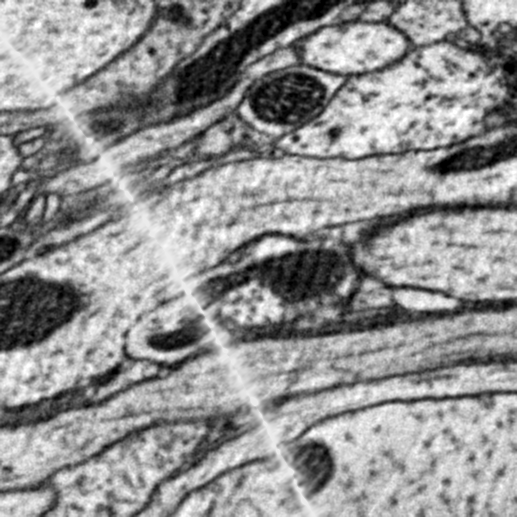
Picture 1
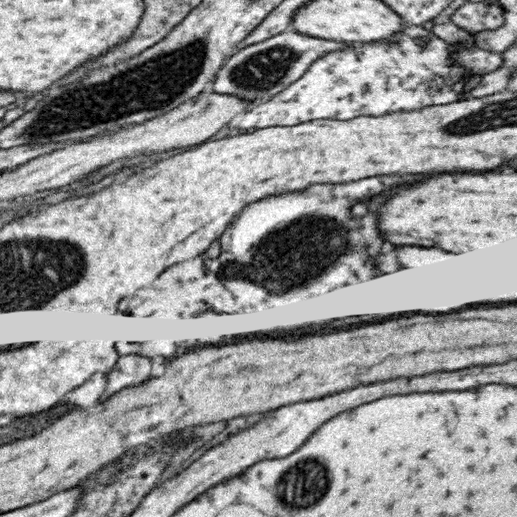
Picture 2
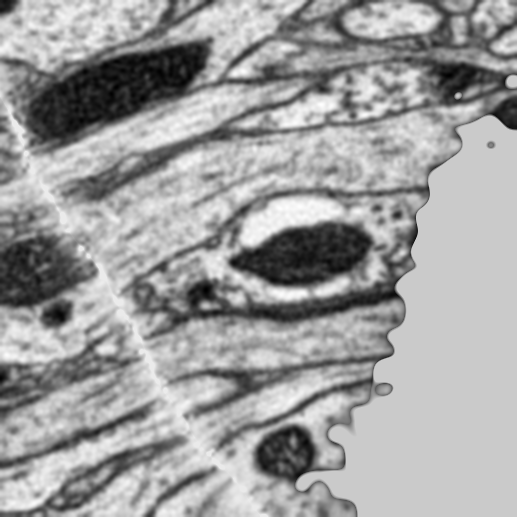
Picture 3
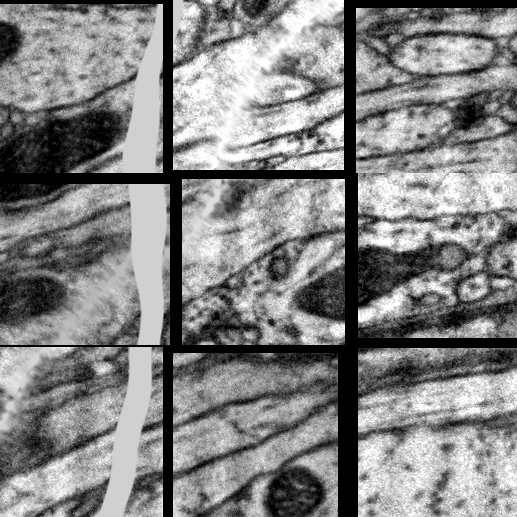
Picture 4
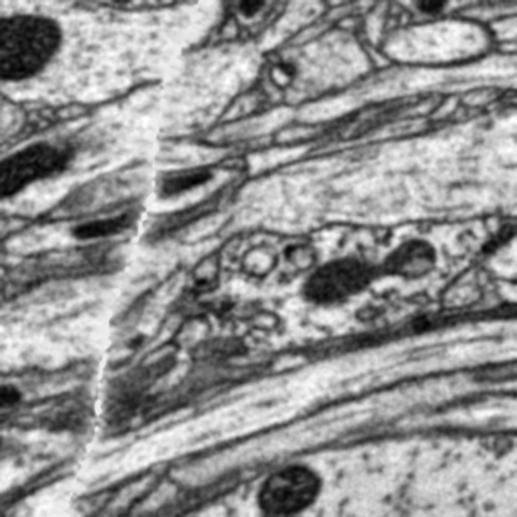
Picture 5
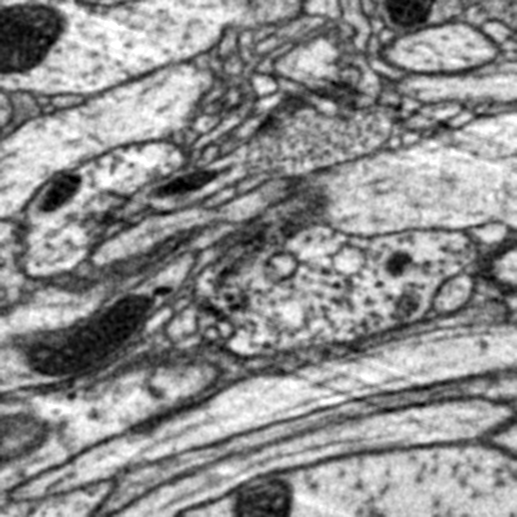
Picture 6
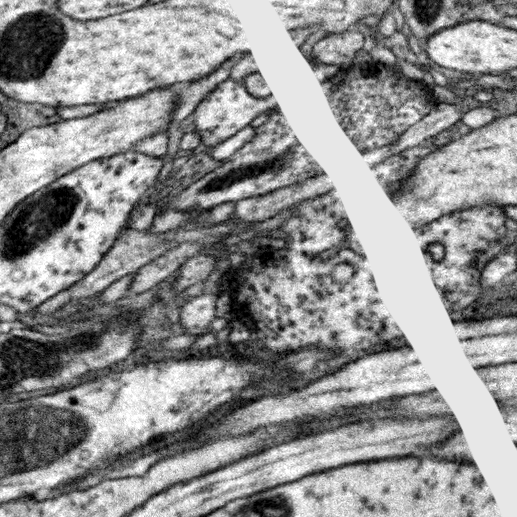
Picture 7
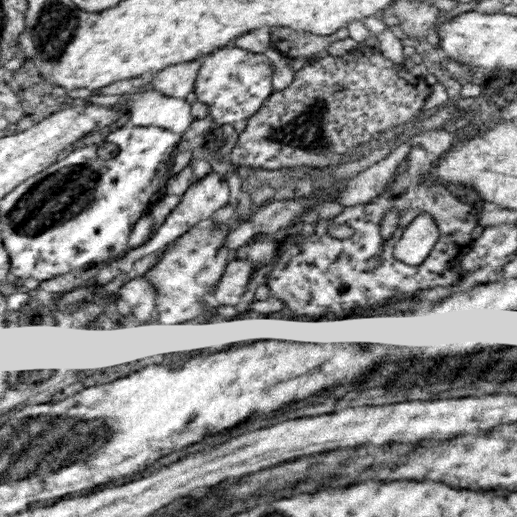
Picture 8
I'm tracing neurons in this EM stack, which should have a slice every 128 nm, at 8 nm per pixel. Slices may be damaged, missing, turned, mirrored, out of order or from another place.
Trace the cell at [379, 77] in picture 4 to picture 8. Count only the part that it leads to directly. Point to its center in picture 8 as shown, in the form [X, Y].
[295, 44]

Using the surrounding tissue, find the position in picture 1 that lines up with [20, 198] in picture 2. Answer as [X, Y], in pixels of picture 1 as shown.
[44, 232]

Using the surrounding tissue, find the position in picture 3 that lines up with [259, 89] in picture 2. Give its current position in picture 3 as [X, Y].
[277, 87]

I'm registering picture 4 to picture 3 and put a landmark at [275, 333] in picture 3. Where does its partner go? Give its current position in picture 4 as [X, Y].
[290, 370]

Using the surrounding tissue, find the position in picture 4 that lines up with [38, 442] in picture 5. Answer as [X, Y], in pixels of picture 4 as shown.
[24, 428]

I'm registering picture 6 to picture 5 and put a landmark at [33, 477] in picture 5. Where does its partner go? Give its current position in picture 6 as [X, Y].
[18, 468]

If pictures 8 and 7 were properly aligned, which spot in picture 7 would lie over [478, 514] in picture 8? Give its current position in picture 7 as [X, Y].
[461, 496]

